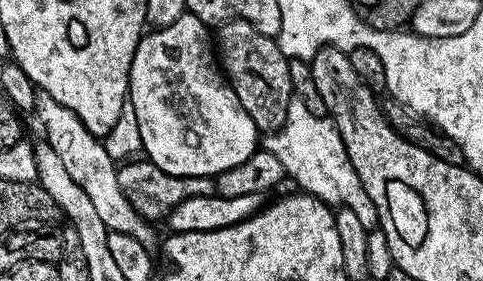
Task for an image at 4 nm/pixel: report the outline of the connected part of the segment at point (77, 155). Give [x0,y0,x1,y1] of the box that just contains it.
[37,93,154,250]

